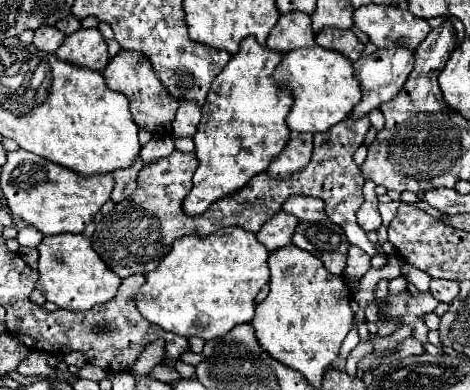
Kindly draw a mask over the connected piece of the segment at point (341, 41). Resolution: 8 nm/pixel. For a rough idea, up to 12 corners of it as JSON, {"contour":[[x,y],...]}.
{"contour":[[327,28],[315,36],[321,48],[359,60],[363,44],[351,30]]}

